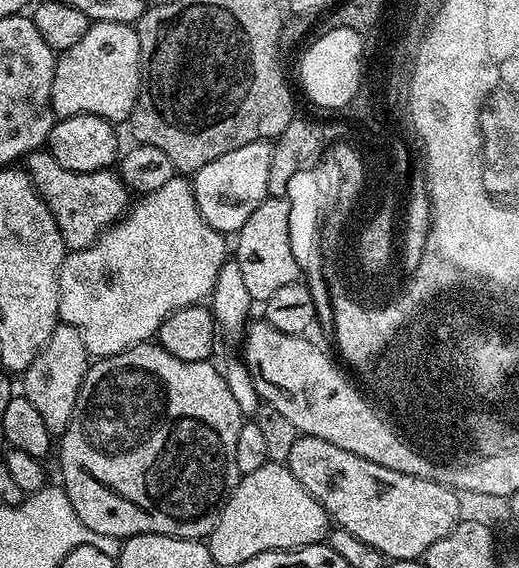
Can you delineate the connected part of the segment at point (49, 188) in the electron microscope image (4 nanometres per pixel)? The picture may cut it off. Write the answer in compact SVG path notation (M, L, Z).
M46 148L34 150L27 155L25 169L35 184L35 190L49 208L68 251L84 250L86 246L92 246L109 226L114 226L122 219L128 209L129 190L114 169L78 174L69 168L61 168L61 164L57 164L51 151Z

